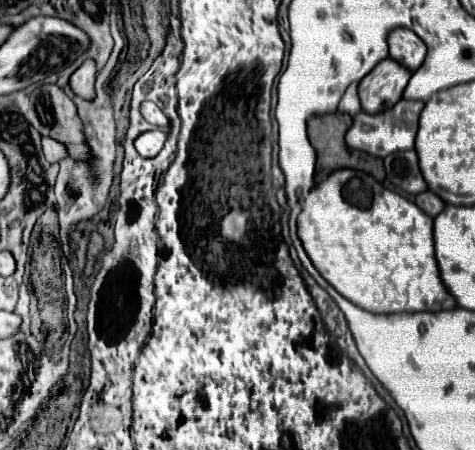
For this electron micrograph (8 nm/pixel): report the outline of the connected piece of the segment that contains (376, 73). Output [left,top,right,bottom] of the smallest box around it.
[358,58,412,114]

